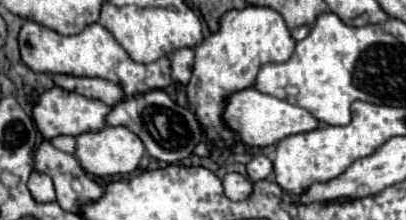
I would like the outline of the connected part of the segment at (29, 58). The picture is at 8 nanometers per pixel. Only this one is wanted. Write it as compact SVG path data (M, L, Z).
M25 20L19 32L19 50L21 50L21 60L35 72L95 76L95 78L111 80L113 84L119 84L119 88L123 88L125 96L143 94L171 84L169 58L159 58L151 64L137 64L119 46L113 34L105 30L101 24L91 24L81 34L75 36L61 36L55 30L45 28L33 20Z

